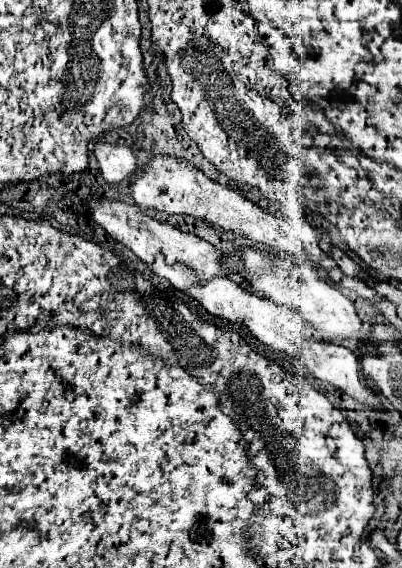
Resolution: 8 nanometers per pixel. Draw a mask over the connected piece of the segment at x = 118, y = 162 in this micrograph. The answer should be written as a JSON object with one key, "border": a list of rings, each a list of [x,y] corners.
{"border":[[[99,141],[95,145],[95,157],[99,161],[99,169],[109,183],[121,183],[127,177],[137,173],[137,159],[129,147],[109,145]]]}

